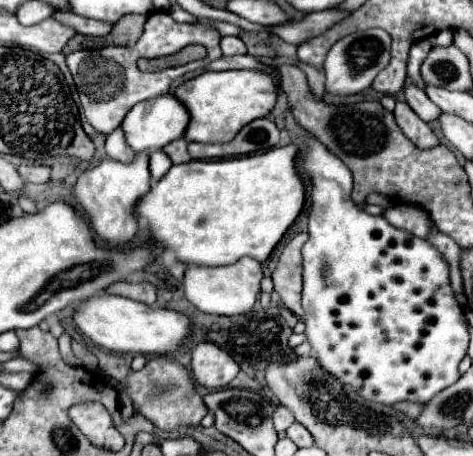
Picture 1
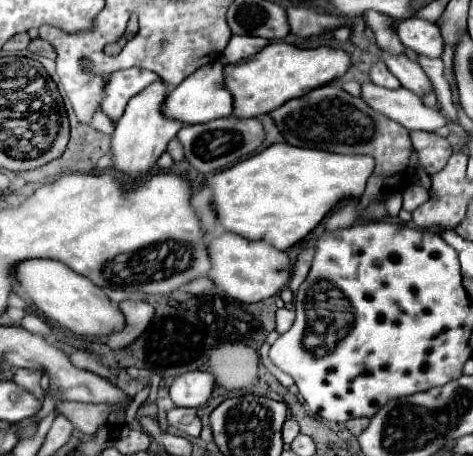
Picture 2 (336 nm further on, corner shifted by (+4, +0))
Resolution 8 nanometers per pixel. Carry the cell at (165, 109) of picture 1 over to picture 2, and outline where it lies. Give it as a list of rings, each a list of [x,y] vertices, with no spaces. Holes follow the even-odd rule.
[[[213,63],[197,69],[193,75],[189,75],[185,81],[181,81],[177,87],[169,91],[169,95],[161,105],[161,111],[163,115],[167,115],[167,119],[175,119],[183,125],[207,123],[217,117],[229,117],[233,111],[233,99],[223,85],[223,65]]]

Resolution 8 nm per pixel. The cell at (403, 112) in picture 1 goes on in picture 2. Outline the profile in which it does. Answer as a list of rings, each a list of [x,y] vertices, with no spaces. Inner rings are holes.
[[[411,131],[411,141],[417,151],[421,167],[433,175],[441,171],[451,157],[451,145],[445,137],[437,133],[425,133],[425,131]]]

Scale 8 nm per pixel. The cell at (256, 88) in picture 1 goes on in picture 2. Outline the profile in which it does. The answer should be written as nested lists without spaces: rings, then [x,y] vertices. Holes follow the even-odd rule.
[[[271,41],[257,55],[239,61],[235,65],[227,65],[223,69],[225,87],[233,95],[233,117],[259,117],[263,113],[271,113],[285,101],[293,97],[301,97],[323,83],[331,83],[339,79],[351,67],[351,59],[345,51],[331,47],[317,49],[299,49],[295,45],[283,41]]]

